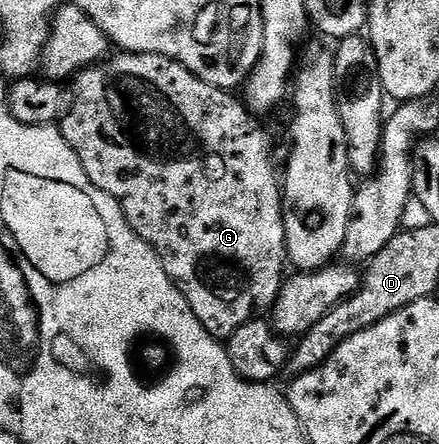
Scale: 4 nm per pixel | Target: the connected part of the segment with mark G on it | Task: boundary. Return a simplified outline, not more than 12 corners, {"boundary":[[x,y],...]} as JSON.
{"boundary":[[125,51],[62,138],[204,331],[273,310],[274,145],[233,92]]}

